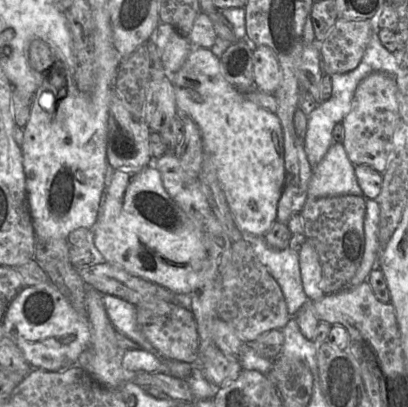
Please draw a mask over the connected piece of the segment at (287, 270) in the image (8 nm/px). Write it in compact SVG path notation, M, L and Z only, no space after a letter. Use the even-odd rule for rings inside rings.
M251 237L252 247L259 261L267 268L276 280L284 295L290 316L295 316L310 300L307 298L302 285L298 253L291 248L275 250L269 247L264 237Z

